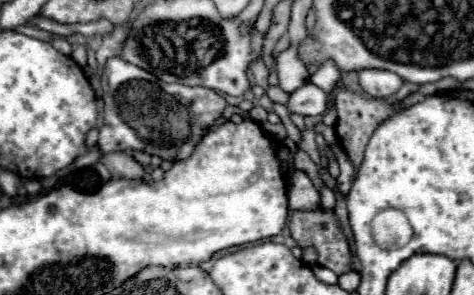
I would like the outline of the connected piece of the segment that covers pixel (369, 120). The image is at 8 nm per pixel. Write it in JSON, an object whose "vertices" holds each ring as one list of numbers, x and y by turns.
{"vertices":[[342,87,336,95,336,109,338,109,338,121,334,125,334,131,336,131,338,143,342,145,346,155,352,159,354,167,358,169,358,165,362,163,362,157,364,157,366,143,370,141,370,135,376,131,376,127,382,121,386,121,390,115,396,115,398,111,404,111,406,107,400,103,386,103,382,99,366,99,360,93,356,93,348,87]]}

